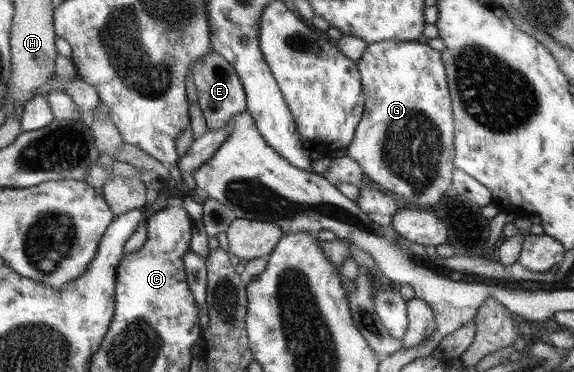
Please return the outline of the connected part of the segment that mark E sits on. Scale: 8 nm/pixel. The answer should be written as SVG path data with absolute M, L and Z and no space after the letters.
M215 51L207 53L202 61L195 61L193 66L193 84L197 87L197 102L203 111L203 118L208 131L217 131L229 126L230 120L247 109L247 96L241 85L241 79L234 66Z

